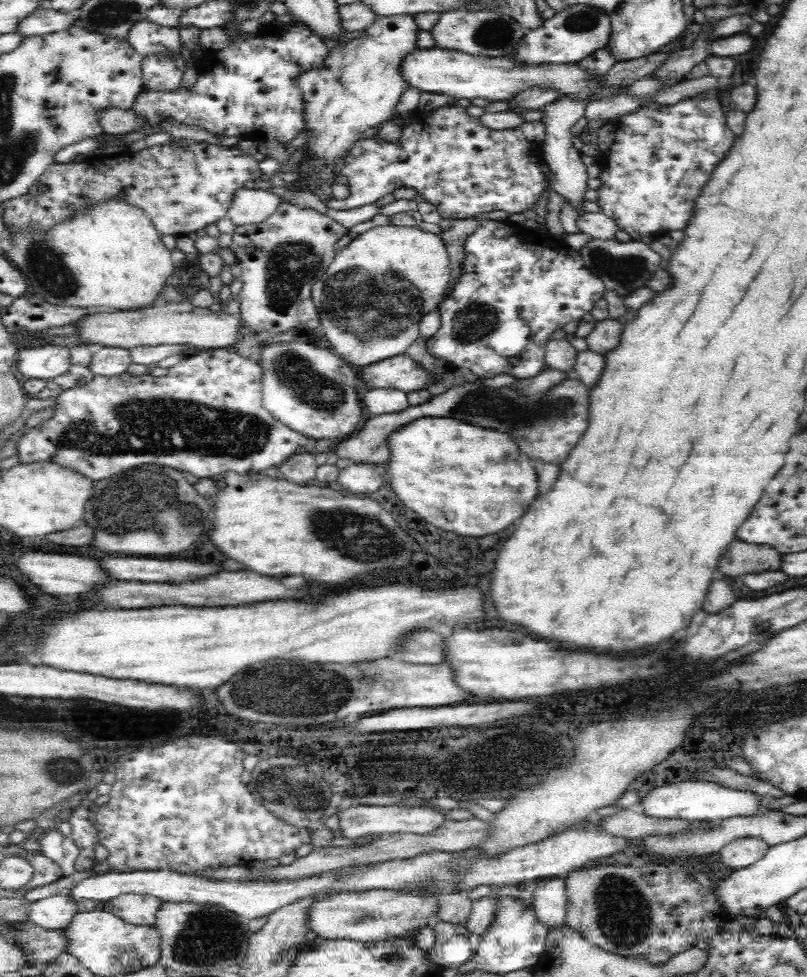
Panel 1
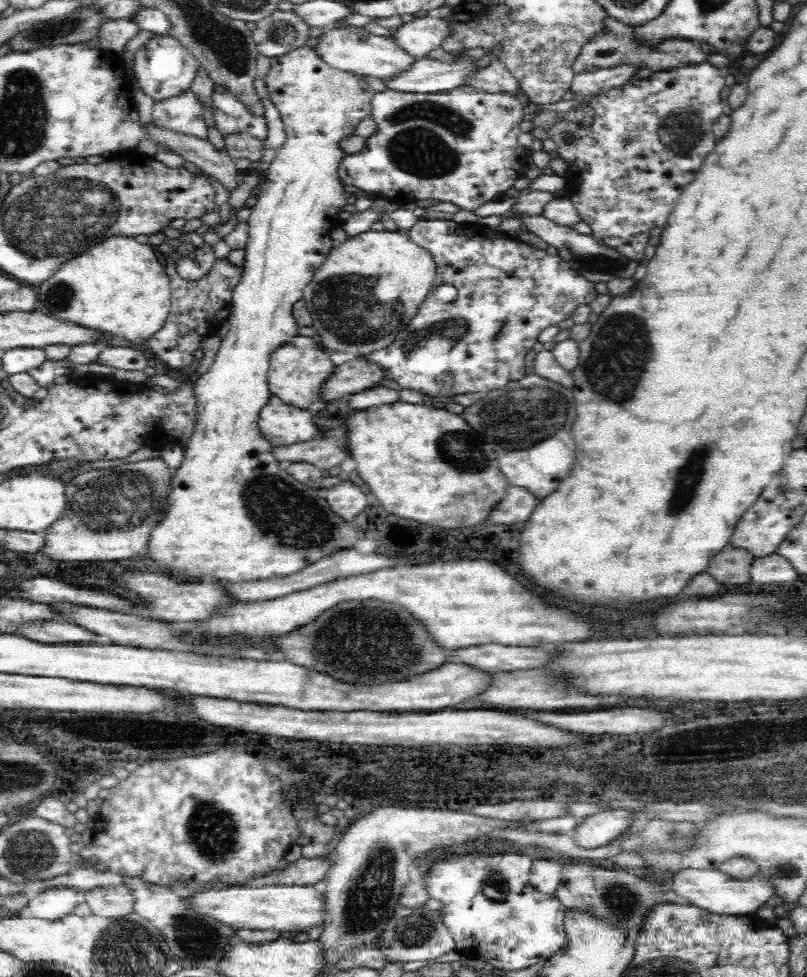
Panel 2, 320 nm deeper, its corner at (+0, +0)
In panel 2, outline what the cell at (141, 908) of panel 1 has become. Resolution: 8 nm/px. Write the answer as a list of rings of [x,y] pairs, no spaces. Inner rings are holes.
[[[126,885],[86,892],[82,901],[98,916],[118,918],[134,913],[134,893]]]

